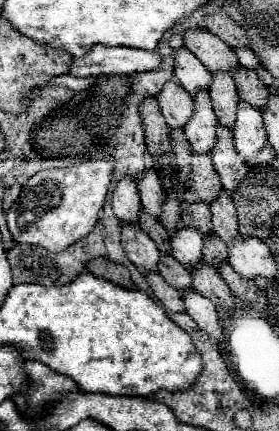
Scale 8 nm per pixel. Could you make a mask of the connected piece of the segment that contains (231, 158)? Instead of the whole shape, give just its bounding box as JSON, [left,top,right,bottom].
[211,125,249,195]

